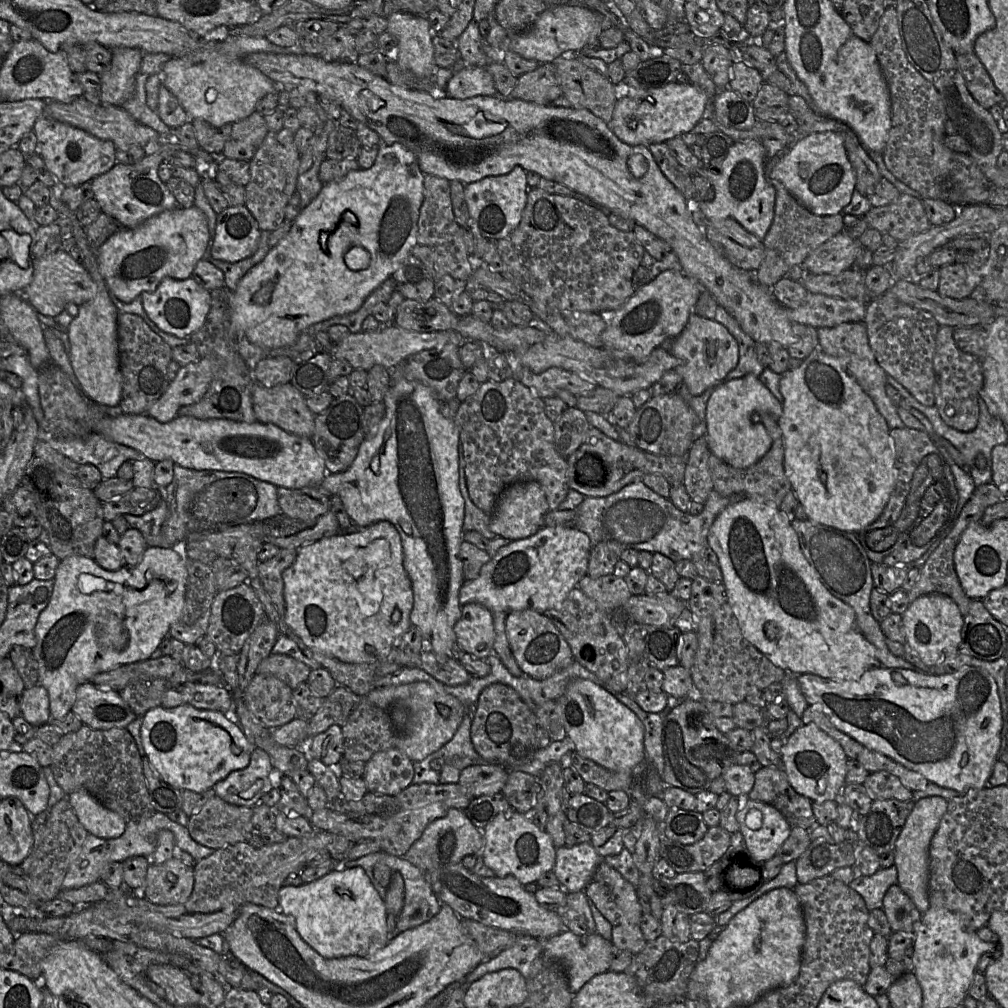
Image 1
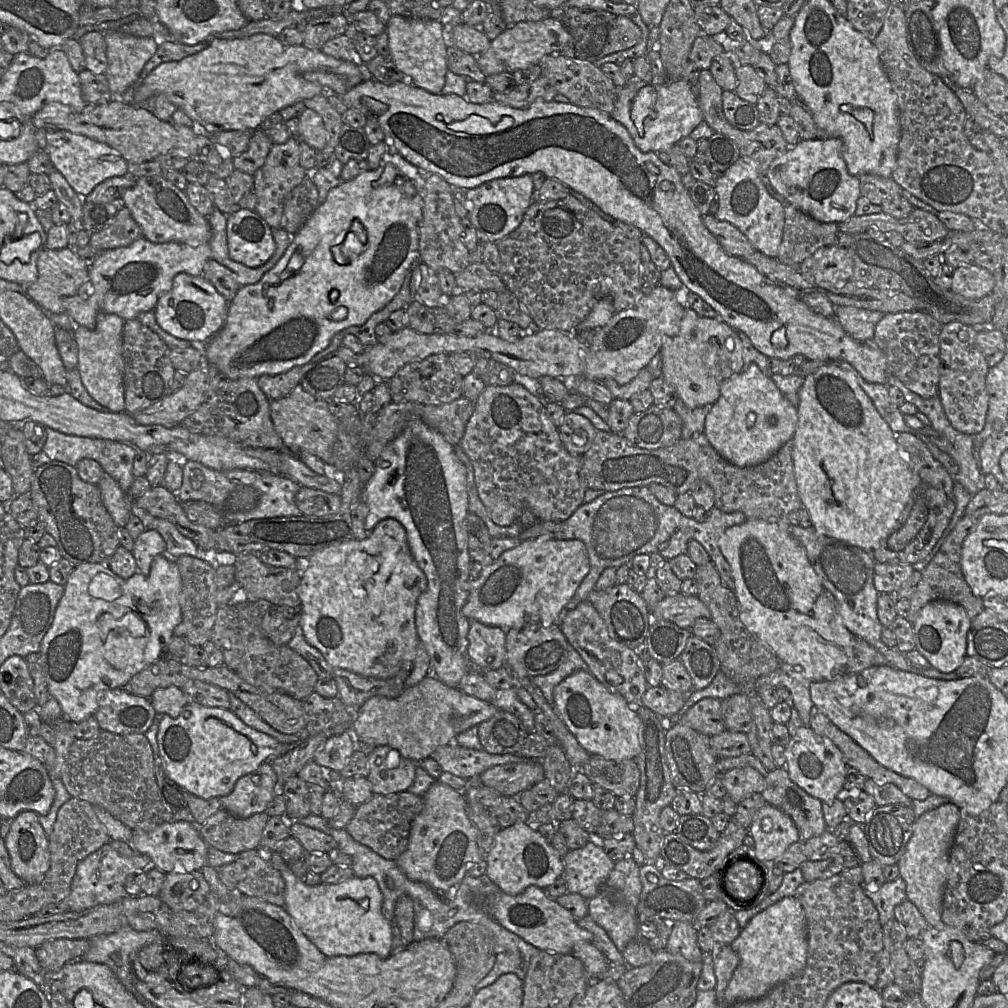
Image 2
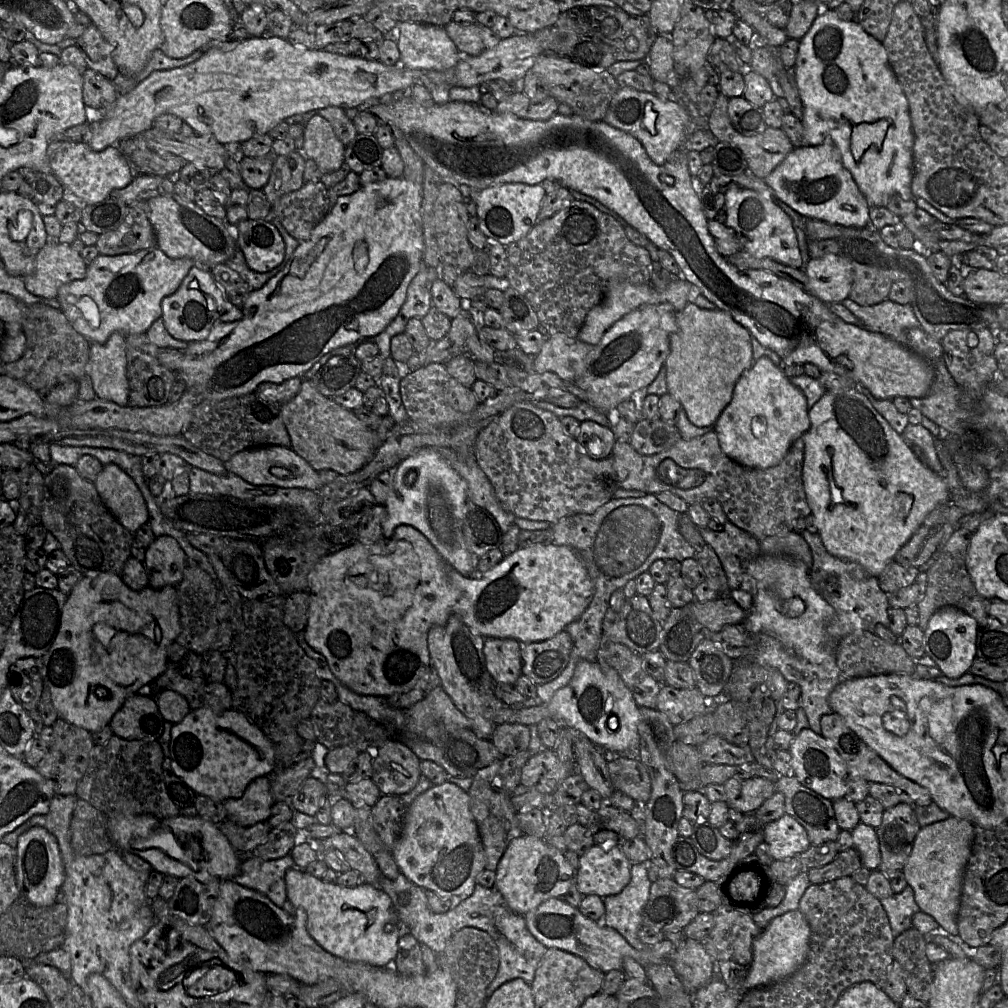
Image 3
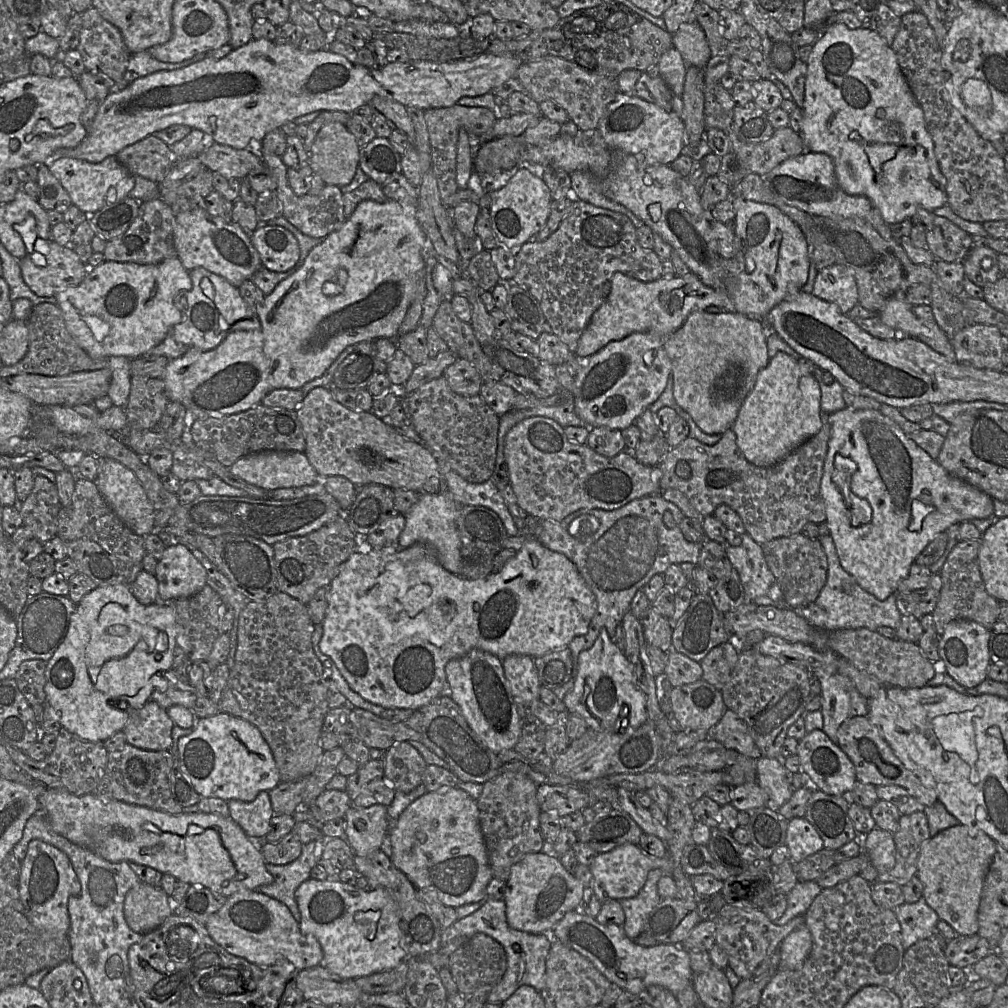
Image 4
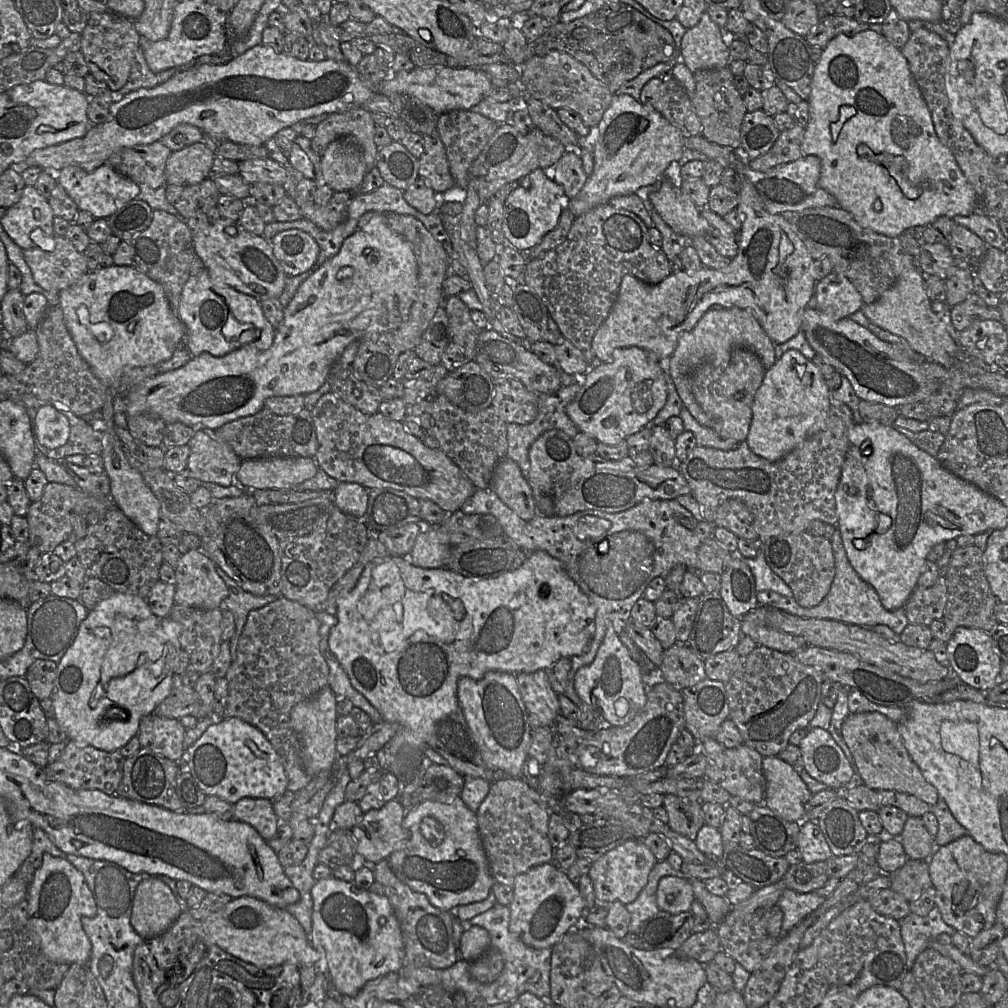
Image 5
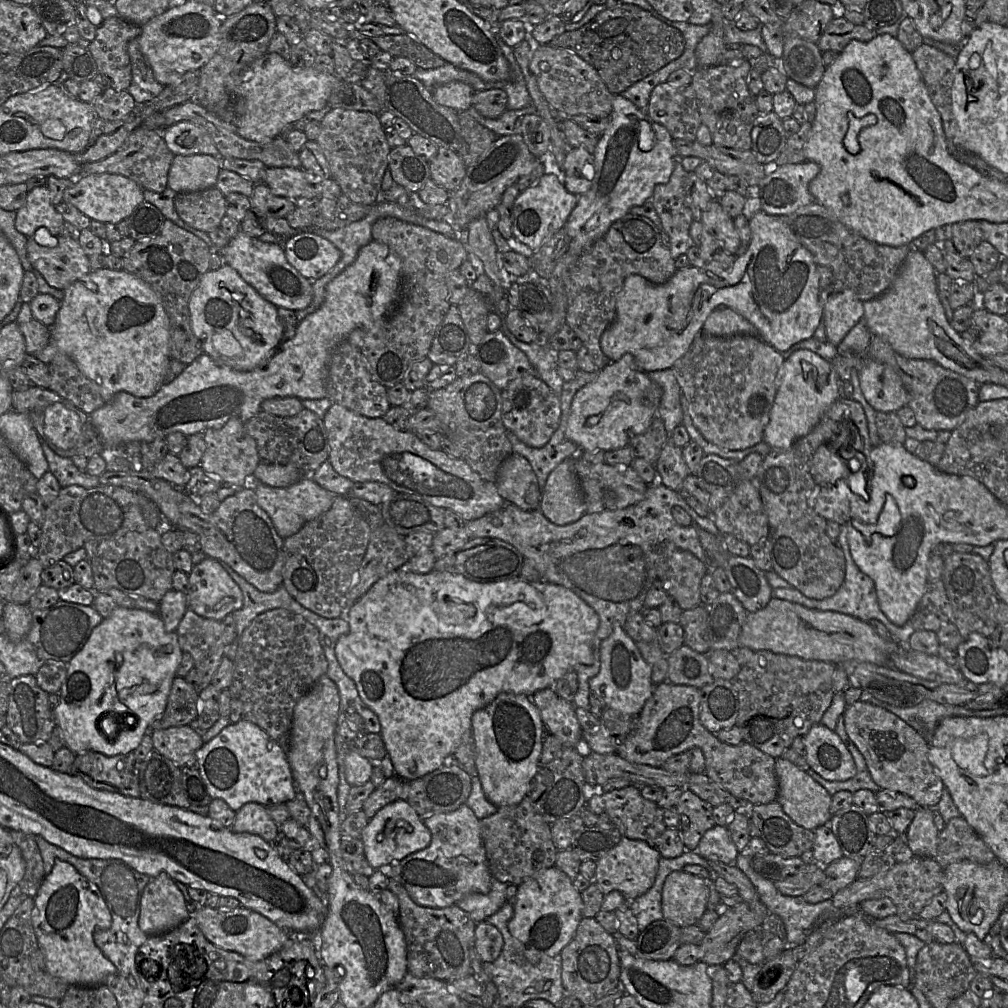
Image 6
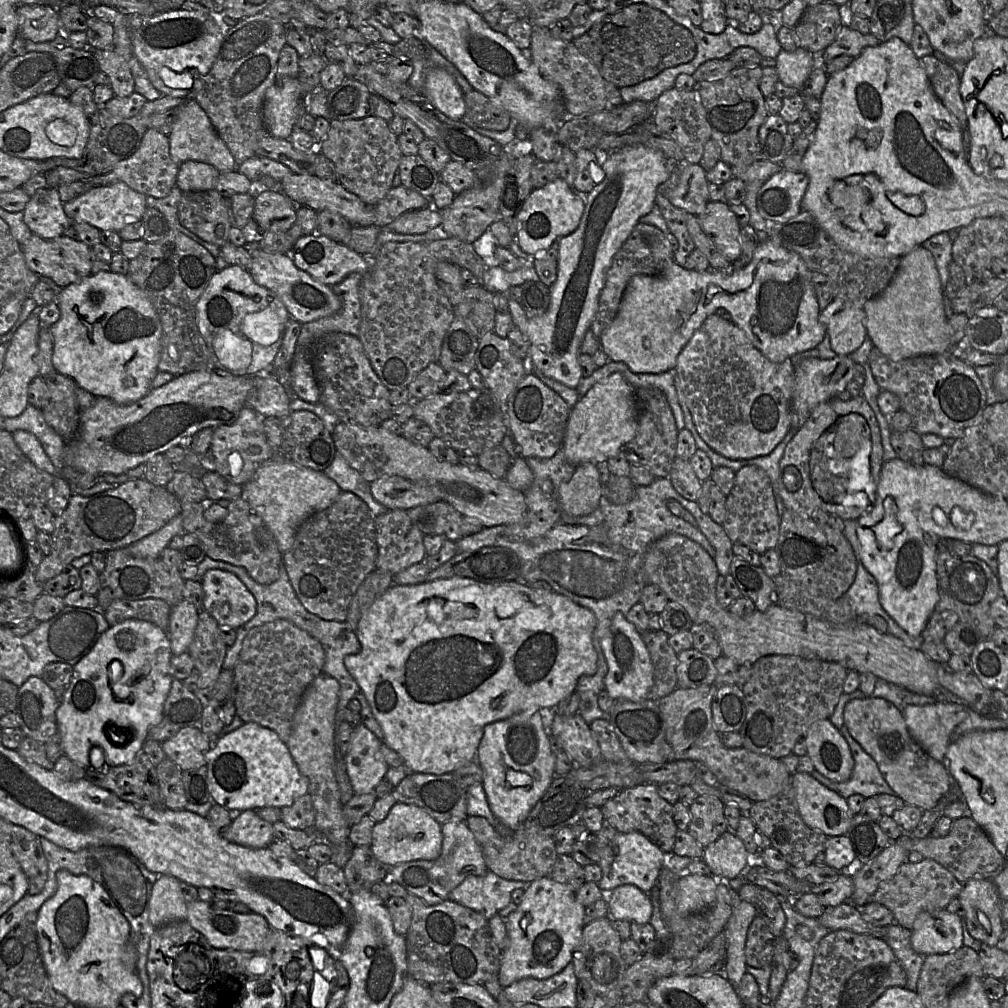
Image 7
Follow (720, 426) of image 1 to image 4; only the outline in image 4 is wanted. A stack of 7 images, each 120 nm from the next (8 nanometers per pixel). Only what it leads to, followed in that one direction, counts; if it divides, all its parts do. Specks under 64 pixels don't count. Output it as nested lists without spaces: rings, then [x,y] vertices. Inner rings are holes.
[[[778,352],[758,373],[753,388],[741,403],[731,427],[736,435],[737,447],[745,459],[757,467],[776,465],[822,429],[820,402],[821,391],[815,377],[794,358],[784,352]]]

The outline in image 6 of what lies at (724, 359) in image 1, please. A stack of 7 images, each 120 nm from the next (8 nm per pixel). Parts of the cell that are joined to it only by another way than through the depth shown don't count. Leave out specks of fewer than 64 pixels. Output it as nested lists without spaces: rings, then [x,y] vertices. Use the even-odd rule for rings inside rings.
[[[728,307],[714,310],[704,322],[702,333],[718,337],[741,334],[760,338],[753,324]]]

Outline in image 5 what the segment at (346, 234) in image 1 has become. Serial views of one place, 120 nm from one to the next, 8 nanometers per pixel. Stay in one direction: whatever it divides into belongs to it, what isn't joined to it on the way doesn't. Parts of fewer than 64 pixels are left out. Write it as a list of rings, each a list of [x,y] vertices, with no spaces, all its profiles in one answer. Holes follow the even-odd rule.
[[[377,212],[364,214],[359,220],[358,229],[344,240],[338,253],[322,264],[315,265],[311,275],[301,283],[292,299],[283,308],[283,320],[276,328],[274,341],[269,349],[259,351],[253,345],[244,345],[221,357],[202,353],[199,356],[192,357],[187,364],[178,369],[147,378],[131,387],[125,394],[127,416],[148,414],[161,418],[166,424],[181,422],[194,428],[195,431],[202,429],[216,430],[228,422],[256,414],[264,408],[264,403],[269,397],[306,395],[318,390],[327,381],[333,365],[351,342],[359,341],[370,334],[381,334],[397,329],[407,319],[411,306],[418,297],[418,267],[411,244],[389,228],[383,216],[381,216],[385,214]]]

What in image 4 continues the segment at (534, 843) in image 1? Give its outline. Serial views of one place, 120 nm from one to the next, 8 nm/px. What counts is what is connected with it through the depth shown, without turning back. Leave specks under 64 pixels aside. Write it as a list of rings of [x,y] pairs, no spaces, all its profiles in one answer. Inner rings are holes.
[[[543,851],[527,854],[514,864],[505,885],[504,902],[509,926],[532,934],[550,933],[567,912],[580,906],[585,889],[565,870],[559,858]]]

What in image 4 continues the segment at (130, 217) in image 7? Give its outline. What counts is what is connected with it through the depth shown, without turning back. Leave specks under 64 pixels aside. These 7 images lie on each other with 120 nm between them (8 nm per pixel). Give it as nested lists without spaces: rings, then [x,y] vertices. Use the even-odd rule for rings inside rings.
[[[59,156],[51,159],[49,167],[69,194],[72,203],[88,215],[108,204],[130,197],[135,186],[134,175],[115,156],[109,156],[99,163]]]

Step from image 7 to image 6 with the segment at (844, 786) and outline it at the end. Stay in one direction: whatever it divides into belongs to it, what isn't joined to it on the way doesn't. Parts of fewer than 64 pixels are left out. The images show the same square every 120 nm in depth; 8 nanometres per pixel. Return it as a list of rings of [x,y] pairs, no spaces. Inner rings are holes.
[[[844,714],[841,717],[841,720],[837,721],[836,729],[834,730],[838,736],[842,739],[849,752],[853,756],[856,765],[856,775],[846,781],[828,781],[812,769],[807,771],[807,774],[811,776],[816,782],[818,782],[822,787],[824,787],[830,795],[835,794],[838,791],[847,790],[852,793],[860,789],[868,789],[876,793],[881,788],[874,782],[871,777],[871,774],[868,770],[866,761],[858,750],[853,741],[849,738],[844,724]]]

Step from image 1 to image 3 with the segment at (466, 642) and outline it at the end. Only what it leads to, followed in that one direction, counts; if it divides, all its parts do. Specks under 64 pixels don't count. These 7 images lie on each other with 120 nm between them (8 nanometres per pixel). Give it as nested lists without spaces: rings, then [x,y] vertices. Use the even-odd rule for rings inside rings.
[[[485,638],[486,666],[496,683],[514,685],[522,675],[520,645],[514,639]]]

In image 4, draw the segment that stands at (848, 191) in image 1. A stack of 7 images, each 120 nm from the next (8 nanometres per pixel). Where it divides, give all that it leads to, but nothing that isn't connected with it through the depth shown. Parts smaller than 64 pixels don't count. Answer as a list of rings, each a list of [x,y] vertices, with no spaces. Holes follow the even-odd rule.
[[[805,150],[802,154],[785,160],[762,178],[764,186],[782,203],[813,216],[857,217],[869,222],[885,239],[892,238],[889,225],[869,198],[849,195],[839,187],[833,160],[825,153]]]

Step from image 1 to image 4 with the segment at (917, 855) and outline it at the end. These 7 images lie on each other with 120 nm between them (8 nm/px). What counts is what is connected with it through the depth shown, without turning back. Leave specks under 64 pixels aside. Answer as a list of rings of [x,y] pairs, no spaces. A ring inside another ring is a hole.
[[[962,824],[939,832],[922,846],[916,876],[923,883],[923,898],[958,934],[972,936],[978,932],[981,892],[996,846],[983,831]]]

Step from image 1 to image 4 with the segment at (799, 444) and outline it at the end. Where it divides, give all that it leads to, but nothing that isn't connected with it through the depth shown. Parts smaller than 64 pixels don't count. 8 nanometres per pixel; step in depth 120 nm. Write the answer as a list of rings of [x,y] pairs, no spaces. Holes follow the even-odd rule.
[[[847,406],[845,409],[830,414],[828,422],[831,433],[820,485],[821,496],[825,505],[826,524],[842,568],[856,580],[863,590],[873,595],[876,599],[882,601],[897,592],[898,584],[908,575],[917,555],[937,534],[945,532],[953,524],[993,516],[994,499],[991,496],[949,474],[937,460],[931,458],[929,454],[910,440],[894,421],[884,416],[879,410],[858,410]]]

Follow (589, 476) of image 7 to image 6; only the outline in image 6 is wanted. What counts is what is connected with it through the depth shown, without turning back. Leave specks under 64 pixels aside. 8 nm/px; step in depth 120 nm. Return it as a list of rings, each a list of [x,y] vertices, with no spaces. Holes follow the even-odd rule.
[[[573,458],[565,459],[549,474],[539,510],[556,525],[573,523],[587,513]]]

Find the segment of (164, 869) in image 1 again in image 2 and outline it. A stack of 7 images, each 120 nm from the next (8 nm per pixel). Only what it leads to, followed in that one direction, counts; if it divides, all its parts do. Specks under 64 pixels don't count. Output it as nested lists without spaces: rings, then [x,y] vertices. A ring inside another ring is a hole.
[[[200,871],[166,873],[159,898],[174,911],[194,911],[204,903],[211,888]]]

